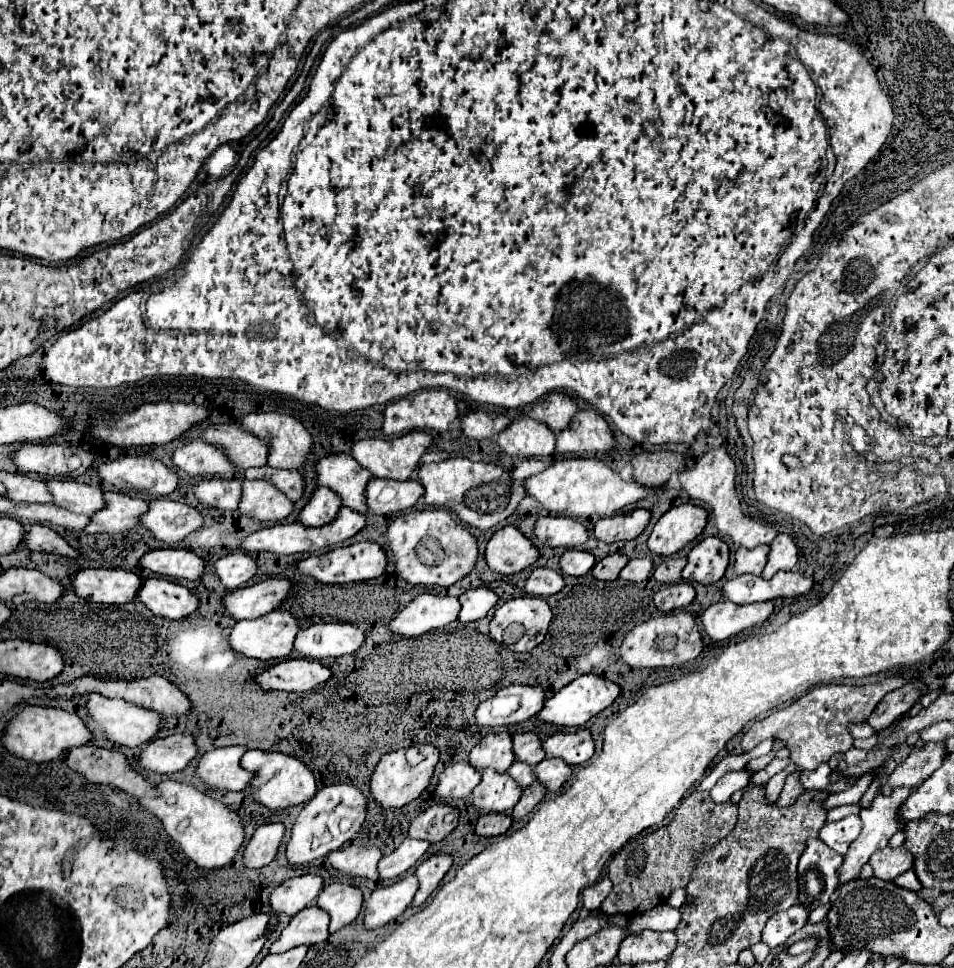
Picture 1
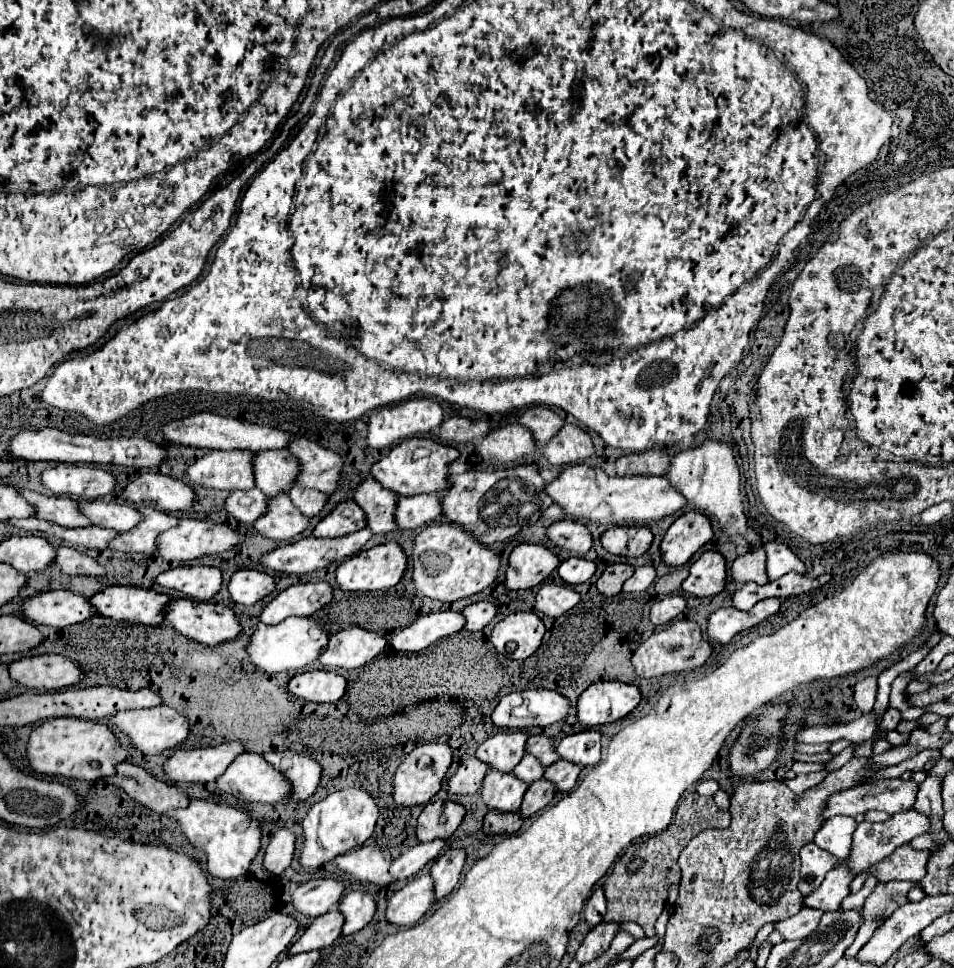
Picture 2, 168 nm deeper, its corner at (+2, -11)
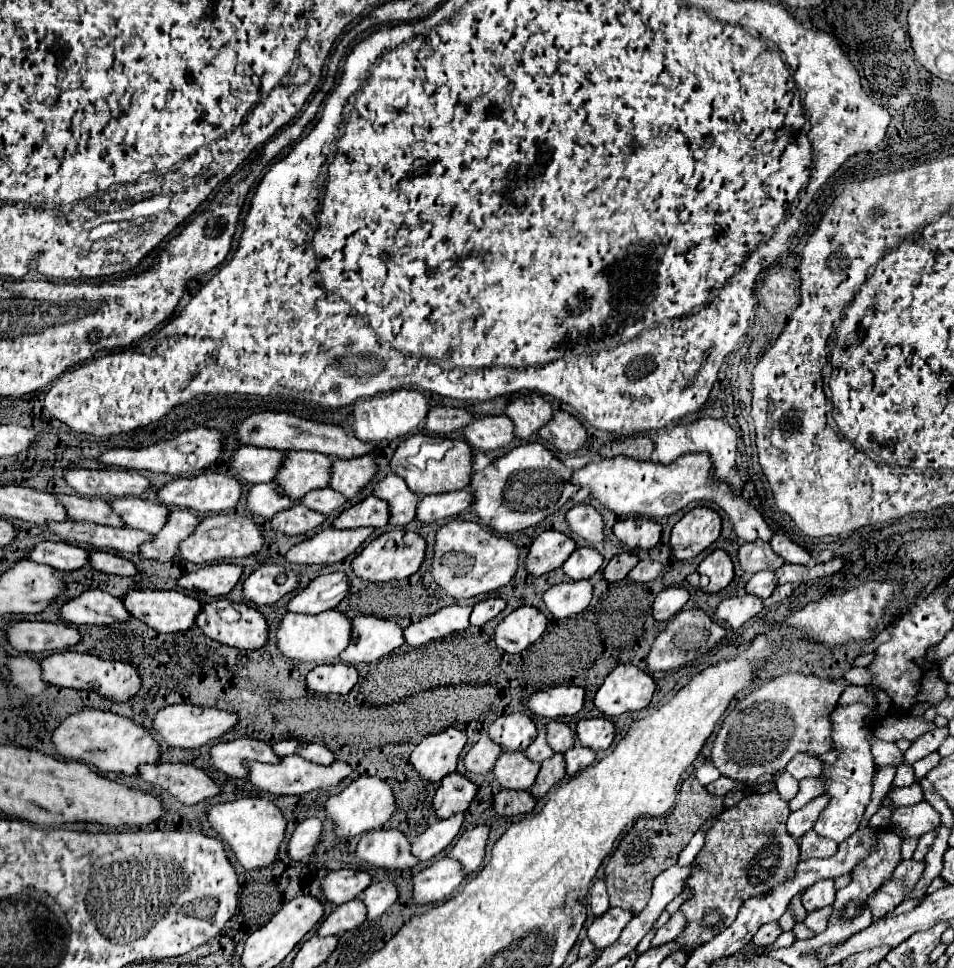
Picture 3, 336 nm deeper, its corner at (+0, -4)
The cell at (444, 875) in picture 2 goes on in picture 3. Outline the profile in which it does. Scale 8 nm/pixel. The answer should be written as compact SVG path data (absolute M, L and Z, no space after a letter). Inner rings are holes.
M475 826L471 830L465 830L457 844L451 848L449 856L459 860L465 868L465 872L473 872L481 866L483 858L485 858L485 846L489 840L489 828L487 826Z

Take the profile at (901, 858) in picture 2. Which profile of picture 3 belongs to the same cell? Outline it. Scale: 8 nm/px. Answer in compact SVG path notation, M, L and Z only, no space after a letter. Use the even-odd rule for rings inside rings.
M931 830L931 832L927 832L927 834L923 834L923 836L919 838L917 850L915 850L915 854L913 854L913 858L915 858L915 860L923 860L923 858L925 858L925 854L931 850L931 844L933 844L935 836L937 836L937 832L935 832L935 830Z

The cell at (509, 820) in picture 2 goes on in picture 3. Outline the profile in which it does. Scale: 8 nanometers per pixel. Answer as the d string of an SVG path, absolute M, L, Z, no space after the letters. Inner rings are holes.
M501 790L495 796L495 810L501 816L517 816L517 814L525 814L531 812L535 808L537 800L533 798L531 792L519 792L519 790Z

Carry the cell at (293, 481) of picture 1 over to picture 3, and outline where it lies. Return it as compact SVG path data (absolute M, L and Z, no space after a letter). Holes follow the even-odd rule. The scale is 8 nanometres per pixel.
M325 488L325 490L313 490L311 494L303 496L303 504L315 512L321 514L331 514L335 512L339 506L345 504L345 496L335 492L333 488Z

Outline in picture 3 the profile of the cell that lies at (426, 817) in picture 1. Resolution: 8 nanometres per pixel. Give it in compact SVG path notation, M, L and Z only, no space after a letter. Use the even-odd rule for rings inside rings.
M453 772L441 780L441 786L433 798L439 818L449 818L457 812L465 812L477 794L477 786L463 774Z

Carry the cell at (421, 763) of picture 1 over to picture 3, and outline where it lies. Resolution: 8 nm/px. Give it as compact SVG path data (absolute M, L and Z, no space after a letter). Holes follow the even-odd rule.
M447 728L443 732L429 734L413 750L411 762L427 782L441 782L443 776L455 772L465 742L467 734L457 728Z

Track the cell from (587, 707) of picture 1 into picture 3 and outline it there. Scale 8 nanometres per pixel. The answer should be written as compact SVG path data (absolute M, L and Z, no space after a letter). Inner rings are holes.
M619 664L595 694L595 706L605 716L643 710L655 692L655 680L633 664Z

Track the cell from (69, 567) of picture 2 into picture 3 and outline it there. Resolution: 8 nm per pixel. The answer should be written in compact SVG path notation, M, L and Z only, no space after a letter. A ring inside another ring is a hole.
M89 552L89 564L105 574L117 574L117 576L135 576L139 574L139 570L135 568L133 562L111 554L111 552Z

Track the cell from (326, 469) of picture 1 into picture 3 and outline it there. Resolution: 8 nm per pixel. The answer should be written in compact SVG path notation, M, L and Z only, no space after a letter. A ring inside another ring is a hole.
M387 476L383 480L379 480L377 488L375 488L375 496L385 500L391 506L391 520L389 526L397 528L397 526L407 526L409 522L415 520L417 516L417 502L419 496L413 494L405 480L399 476Z

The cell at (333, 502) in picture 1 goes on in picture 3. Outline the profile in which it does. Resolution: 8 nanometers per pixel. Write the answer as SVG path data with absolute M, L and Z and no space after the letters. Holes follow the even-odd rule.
M375 496L365 498L363 502L351 506L349 510L341 512L341 516L335 518L333 526L335 528L361 528L361 526L373 526L373 528L383 528L389 524L391 510L387 502L377 500Z

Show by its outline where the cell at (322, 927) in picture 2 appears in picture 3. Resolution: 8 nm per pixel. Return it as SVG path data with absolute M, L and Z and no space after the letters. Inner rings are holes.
M351 900L337 906L329 918L319 926L319 936L337 936L341 932L353 930L365 922L365 904L361 900Z

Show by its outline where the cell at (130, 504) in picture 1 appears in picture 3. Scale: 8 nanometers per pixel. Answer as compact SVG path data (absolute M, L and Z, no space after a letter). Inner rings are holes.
M173 510L169 514L167 524L161 528L159 534L155 534L153 542L145 542L141 546L141 556L153 558L159 562L169 562L177 556L179 542L187 538L201 522L201 516L189 512L189 510Z

